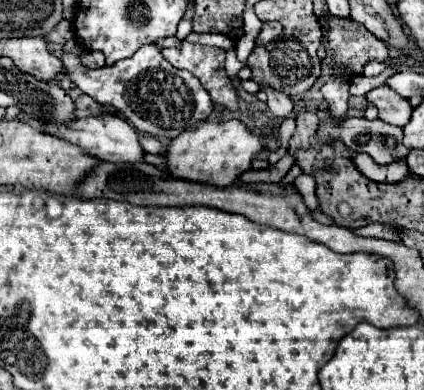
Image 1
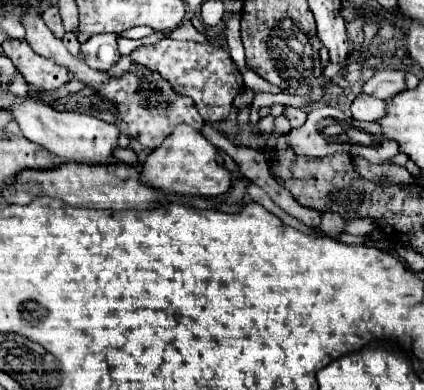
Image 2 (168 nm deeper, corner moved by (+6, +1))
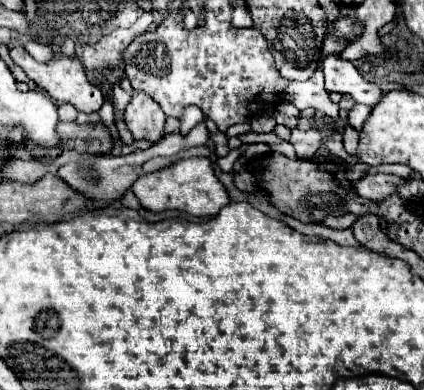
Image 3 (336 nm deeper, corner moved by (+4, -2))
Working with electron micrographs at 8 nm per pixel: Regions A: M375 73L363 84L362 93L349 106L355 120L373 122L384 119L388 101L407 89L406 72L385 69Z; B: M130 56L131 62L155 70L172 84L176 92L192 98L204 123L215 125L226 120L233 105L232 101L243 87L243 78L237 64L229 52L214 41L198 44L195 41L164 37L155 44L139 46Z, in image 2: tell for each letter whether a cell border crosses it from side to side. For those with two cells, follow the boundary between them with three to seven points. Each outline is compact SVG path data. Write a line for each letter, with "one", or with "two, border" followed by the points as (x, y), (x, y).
A: two, border (362, 93), (371, 94), (387, 101)
B: one

